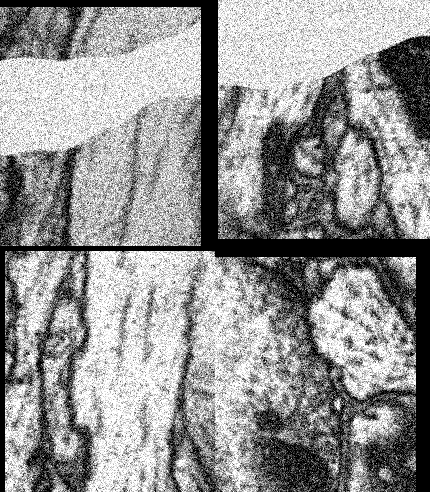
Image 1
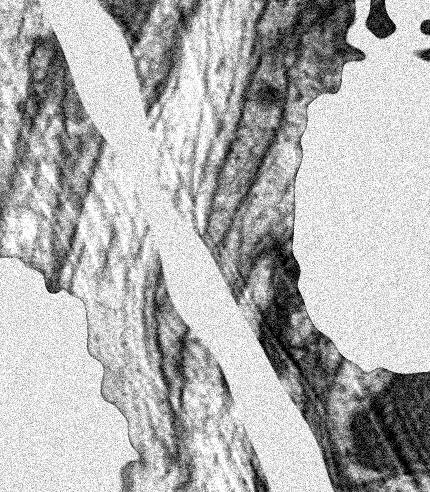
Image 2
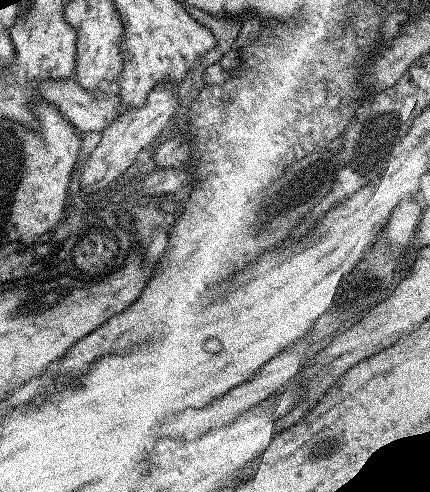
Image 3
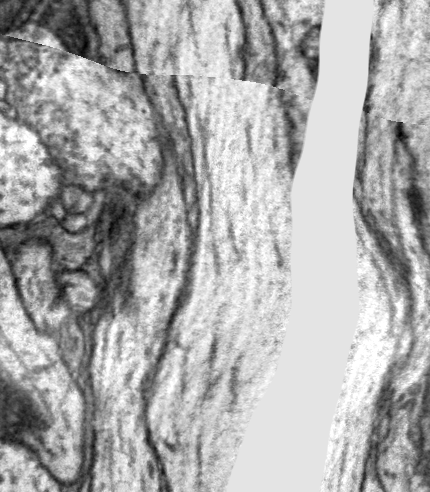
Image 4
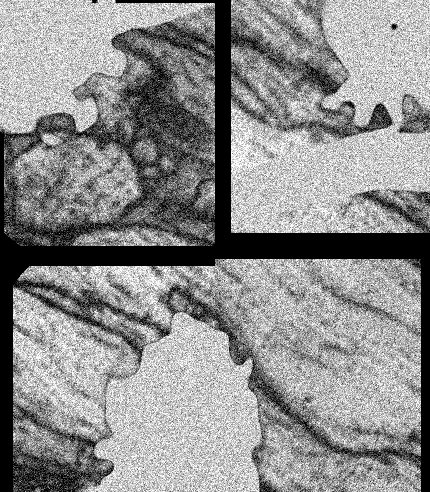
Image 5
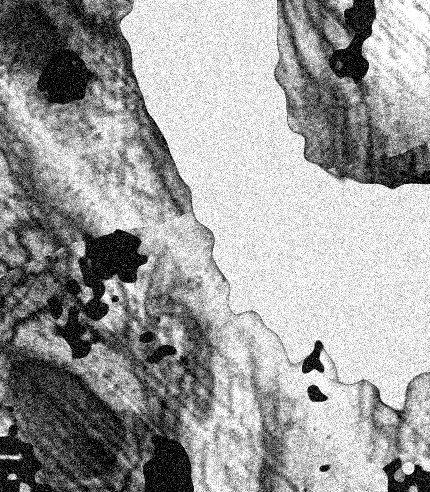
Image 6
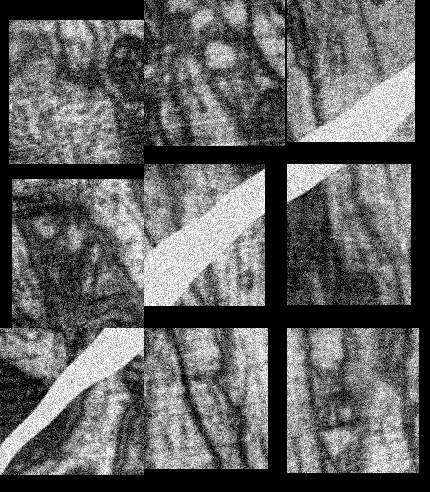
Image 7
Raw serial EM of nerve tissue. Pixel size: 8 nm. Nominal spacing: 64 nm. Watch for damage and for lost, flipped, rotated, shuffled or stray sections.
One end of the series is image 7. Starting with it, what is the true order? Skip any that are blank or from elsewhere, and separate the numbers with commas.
7, 3, 6, 2, 1, 4, 5

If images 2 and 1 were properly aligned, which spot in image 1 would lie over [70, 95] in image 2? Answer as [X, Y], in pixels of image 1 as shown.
[46, 353]

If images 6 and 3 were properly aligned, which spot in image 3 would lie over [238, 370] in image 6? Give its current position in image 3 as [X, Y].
[91, 316]

